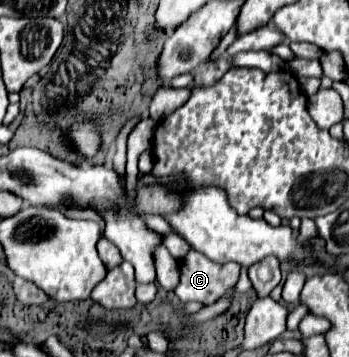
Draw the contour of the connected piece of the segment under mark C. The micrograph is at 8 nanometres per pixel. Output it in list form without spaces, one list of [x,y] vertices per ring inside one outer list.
[[[189,250],[187,256],[179,260],[179,284],[173,292],[181,302],[213,304],[229,286],[237,284],[239,270],[241,266],[235,262],[217,264]]]

